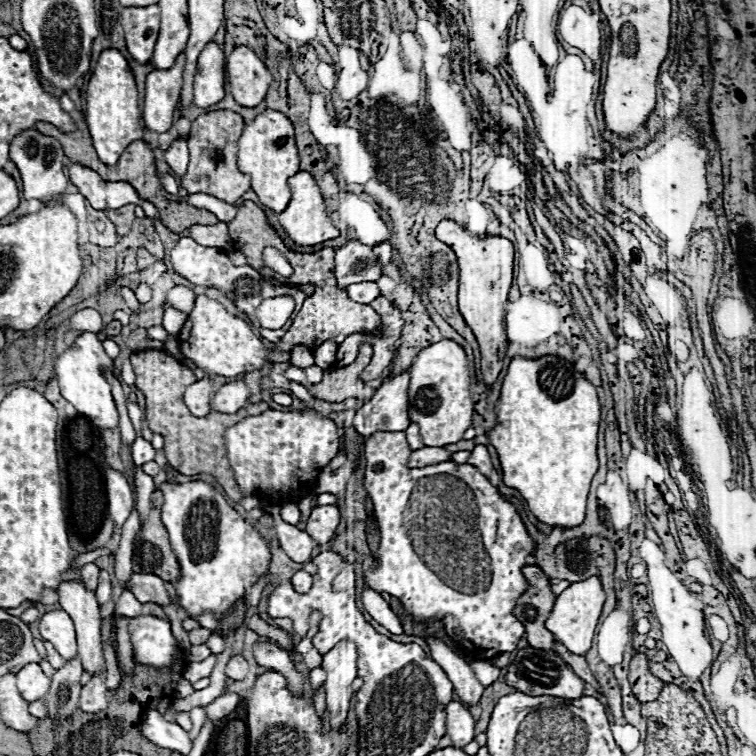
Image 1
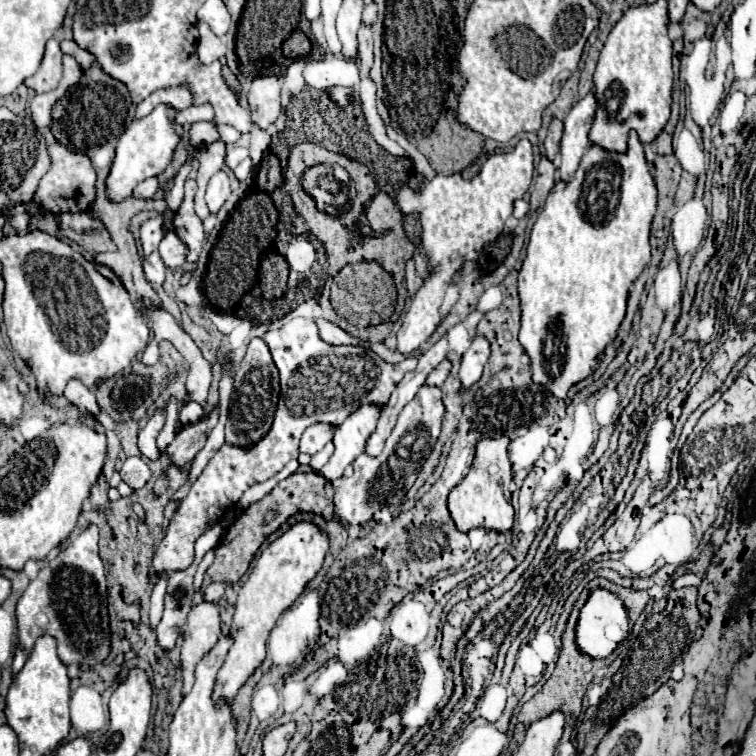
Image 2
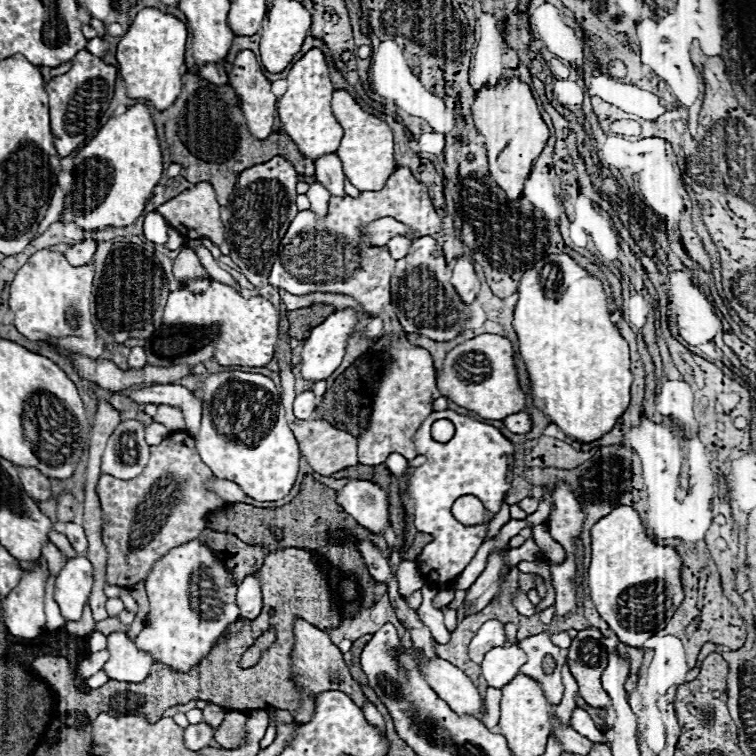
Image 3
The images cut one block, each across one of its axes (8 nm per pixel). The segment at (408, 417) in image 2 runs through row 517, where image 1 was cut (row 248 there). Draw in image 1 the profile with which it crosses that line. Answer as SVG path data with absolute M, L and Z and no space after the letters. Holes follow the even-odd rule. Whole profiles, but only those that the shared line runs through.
M348 240L346 246L336 250L336 280L340 288L354 282L376 282L380 276L382 264L370 246L358 240Z

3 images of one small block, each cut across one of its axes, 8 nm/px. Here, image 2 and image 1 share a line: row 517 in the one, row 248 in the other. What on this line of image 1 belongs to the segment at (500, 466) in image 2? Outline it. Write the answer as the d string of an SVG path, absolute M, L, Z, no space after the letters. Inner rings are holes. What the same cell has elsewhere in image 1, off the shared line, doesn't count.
M442 220L436 228L436 236L444 244L450 244L450 248L454 248L456 252L460 272L458 280L460 312L480 344L484 382L492 384L502 370L502 360L508 346L506 332L502 330L502 320L504 320L504 304L508 300L508 290L512 284L514 246L510 240L502 236L472 236L468 228L456 224L454 220Z

